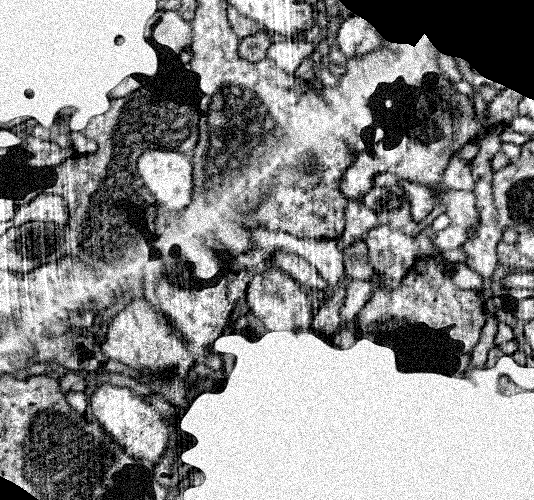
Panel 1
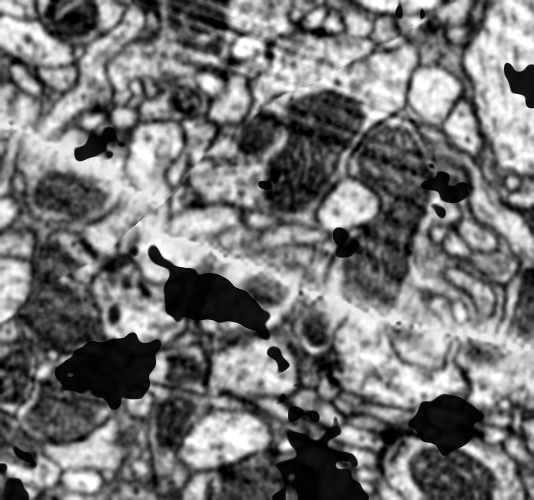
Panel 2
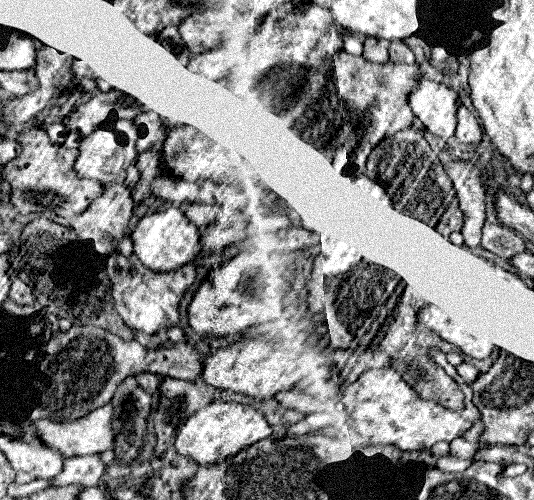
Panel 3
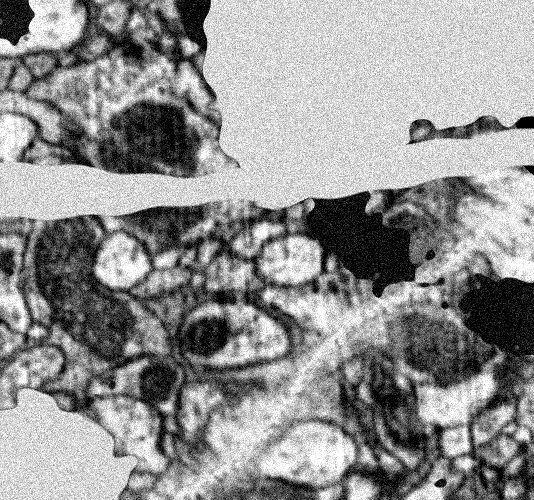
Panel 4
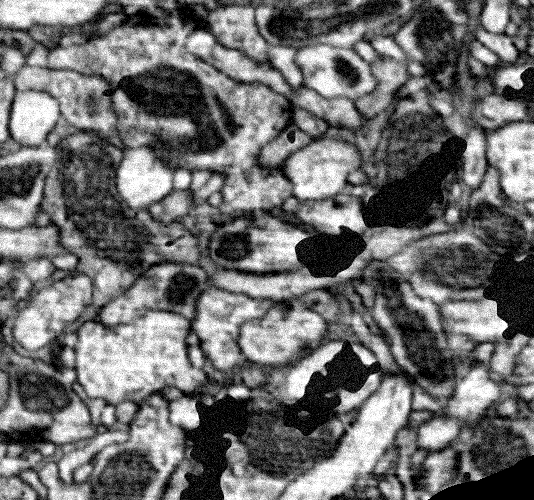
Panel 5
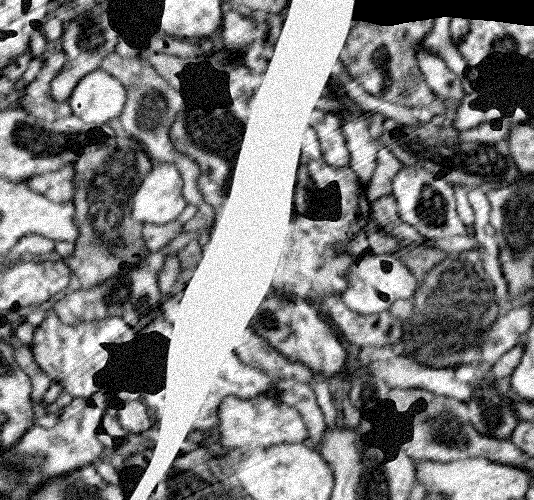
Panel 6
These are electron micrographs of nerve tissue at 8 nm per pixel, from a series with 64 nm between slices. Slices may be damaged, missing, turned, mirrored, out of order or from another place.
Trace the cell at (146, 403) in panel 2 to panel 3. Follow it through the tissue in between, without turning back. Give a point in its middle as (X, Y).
(148, 382)

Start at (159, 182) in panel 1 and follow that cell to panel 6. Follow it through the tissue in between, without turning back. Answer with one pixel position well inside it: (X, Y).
(159, 200)

